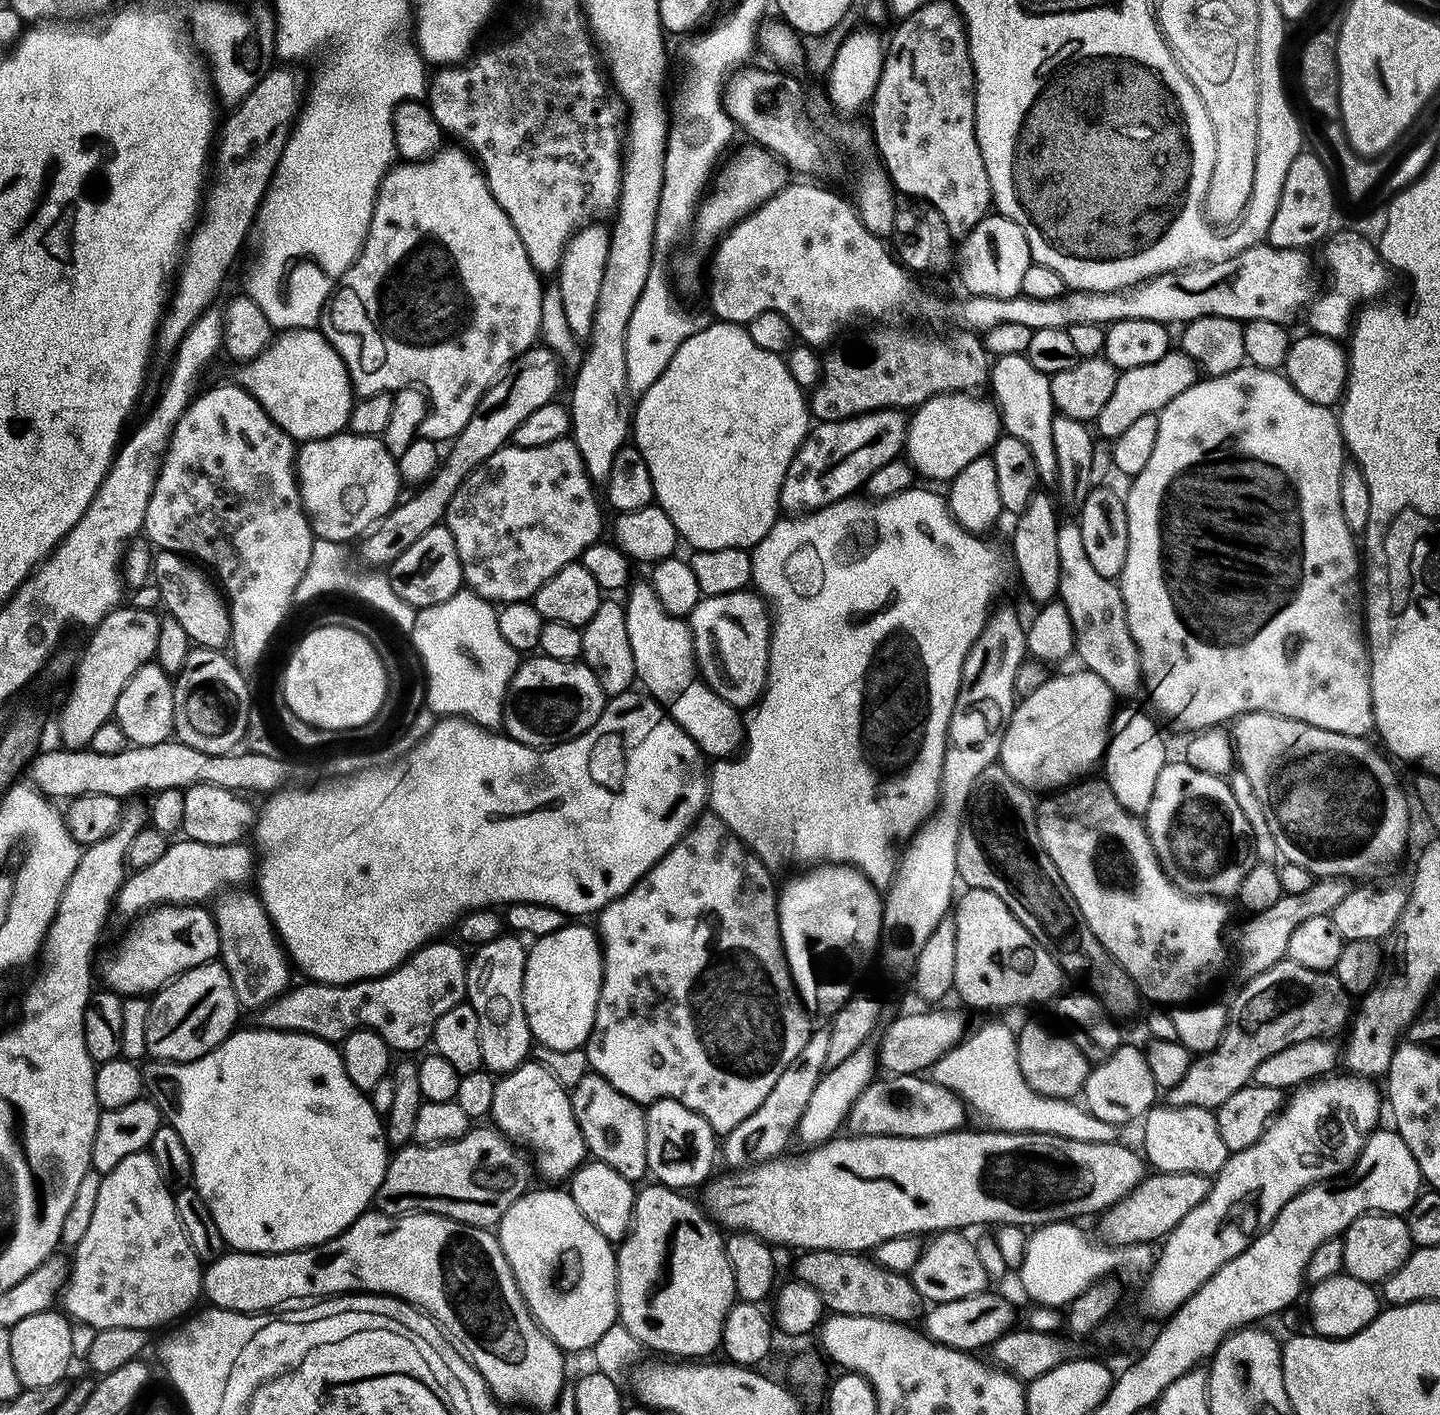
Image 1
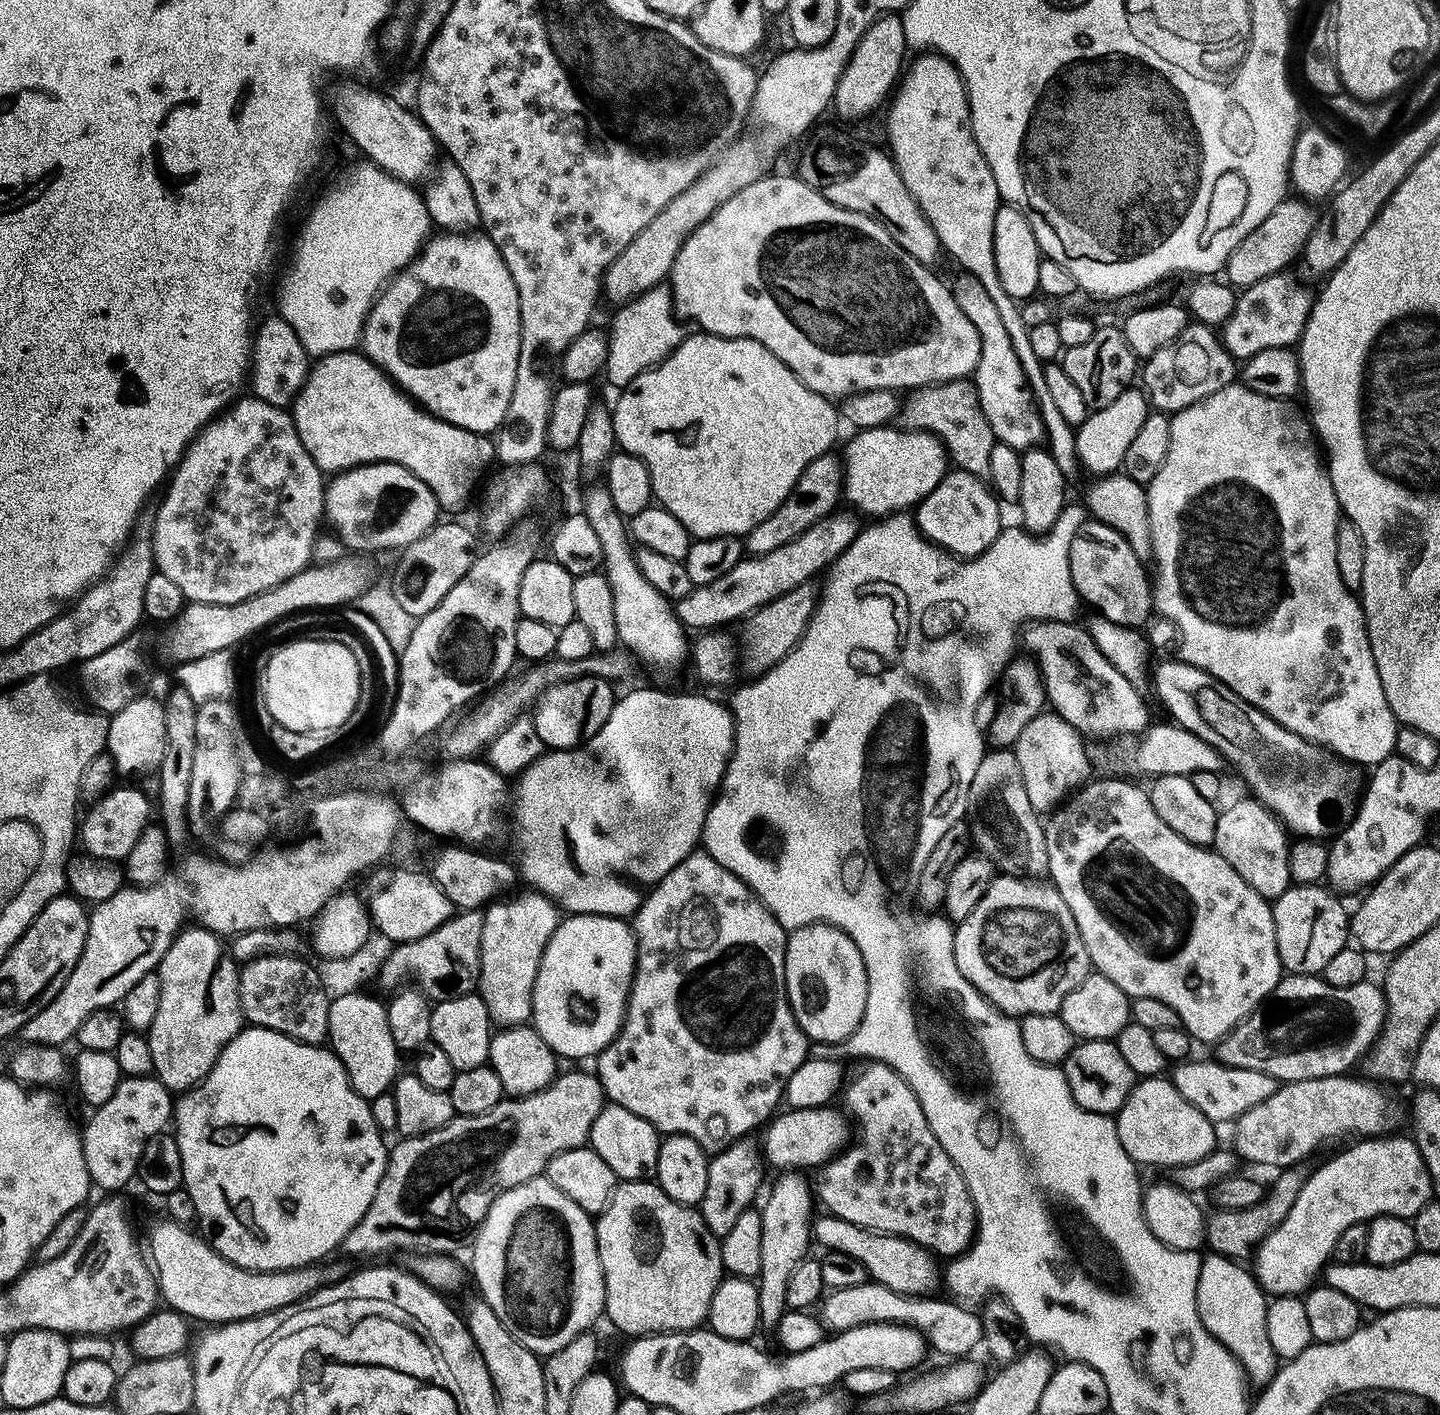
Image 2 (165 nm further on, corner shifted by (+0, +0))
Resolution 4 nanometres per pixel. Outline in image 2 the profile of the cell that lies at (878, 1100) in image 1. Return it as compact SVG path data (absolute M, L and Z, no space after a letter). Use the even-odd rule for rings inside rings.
M831 1107L794 1108L773 1115L763 1129L763 1159L779 1170L816 1170L827 1164L832 1157L839 1156L850 1140L850 1120L843 1111L835 1112Z

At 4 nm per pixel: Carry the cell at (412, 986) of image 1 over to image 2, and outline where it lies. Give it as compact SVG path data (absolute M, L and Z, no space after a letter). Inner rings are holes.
M464 910L453 914L426 938L397 943L381 966L378 983L396 990L416 976L418 988L428 998L466 996L477 991L480 983L480 943L482 942L483 911Z

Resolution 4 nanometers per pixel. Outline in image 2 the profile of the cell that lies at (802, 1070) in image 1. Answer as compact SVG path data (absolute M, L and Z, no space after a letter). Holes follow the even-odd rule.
M745 1138L737 1140L726 1150L715 1153L708 1162L708 1177L706 1178L705 1196L700 1200L698 1211L706 1222L706 1226L718 1238L723 1238L733 1229L735 1222L743 1212L751 1209L756 1196L756 1191L760 1188L760 1179L764 1176L765 1165L762 1163L762 1152L759 1147L751 1144L751 1139Z

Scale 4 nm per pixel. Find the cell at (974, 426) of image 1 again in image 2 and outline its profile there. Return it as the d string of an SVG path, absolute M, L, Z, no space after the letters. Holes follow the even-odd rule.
M894 427L865 428L857 431L856 437L844 448L844 456L842 455L843 499L849 500L853 504L851 507L857 513L865 512L866 515L872 516L868 518L883 518L911 509L927 498L930 490L934 490L934 486L938 486L938 482L950 468L950 457L943 442L937 436L932 435L931 432L901 430L899 427L897 427L898 429Z

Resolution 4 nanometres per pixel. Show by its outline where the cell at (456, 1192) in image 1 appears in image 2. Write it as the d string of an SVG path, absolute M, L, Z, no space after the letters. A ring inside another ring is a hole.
M564 1072L553 1079L552 1083L546 1085L542 1090L532 1092L529 1096L517 1096L515 1098L505 1098L500 1103L495 1104L490 1110L486 1110L486 1114L474 1114L473 1116L453 1116L450 1122L446 1122L446 1126L442 1126L438 1130L434 1130L425 1136L410 1136L401 1139L401 1144L391 1145L388 1153L388 1161L386 1162L386 1170L382 1174L382 1182L378 1182L378 1190L374 1194L370 1206L366 1206L366 1214L362 1214L362 1218L350 1230L350 1234L346 1234L342 1245L342 1252L348 1256L380 1256L383 1252L396 1252L399 1248L413 1248L411 1251L416 1254L452 1254L455 1248L460 1248L469 1243L470 1236L464 1231L475 1229L486 1218L486 1214L490 1210L490 1206L497 1198L506 1190L510 1190L514 1186L522 1186L522 1182L527 1180L535 1180L547 1169L548 1164L560 1152L566 1150L574 1150L575 1148L583 1148L588 1144L588 1135L590 1134L590 1126L594 1126L594 1118L598 1116L600 1111L604 1109L606 1097L604 1095L604 1087L600 1085L599 1076L588 1072Z

